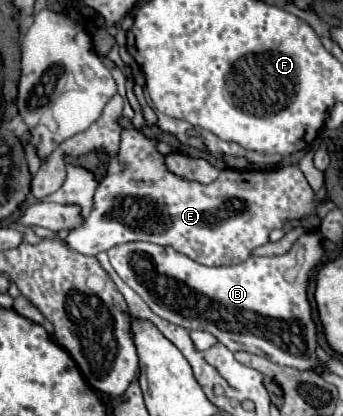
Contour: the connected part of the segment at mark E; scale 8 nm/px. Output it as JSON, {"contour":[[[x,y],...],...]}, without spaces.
{"contour":[[[136,129],[122,131],[118,163],[120,171],[108,173],[98,183],[90,217],[80,227],[72,229],[66,237],[68,247],[82,255],[96,255],[100,251],[108,251],[118,243],[150,241],[158,245],[172,245],[176,251],[188,255],[202,265],[238,265],[250,257],[252,249],[268,243],[268,235],[272,229],[282,229],[286,221],[298,221],[302,217],[308,217],[314,213],[316,207],[316,195],[298,165],[288,165],[274,171],[226,169],[220,171],[220,177],[214,183],[202,185],[172,175],[164,165],[164,157],[156,151],[156,143],[152,139],[146,139]]]}

